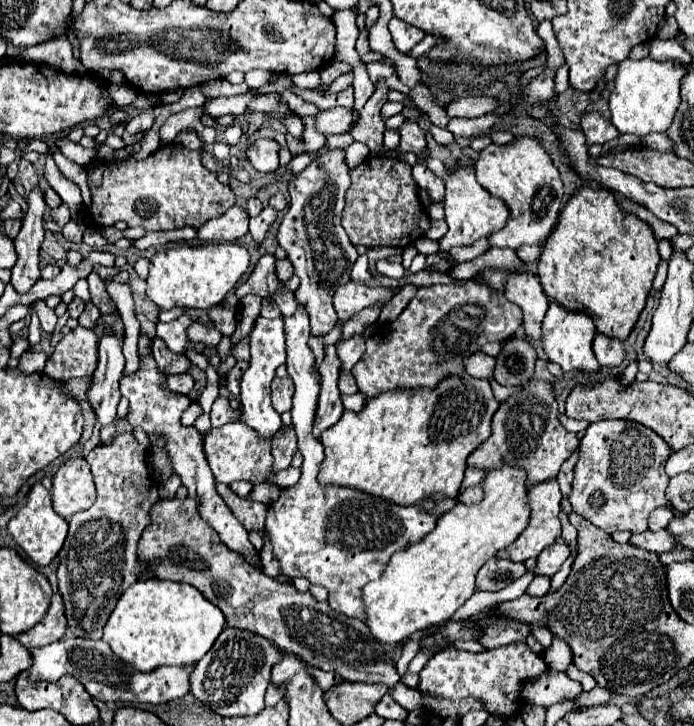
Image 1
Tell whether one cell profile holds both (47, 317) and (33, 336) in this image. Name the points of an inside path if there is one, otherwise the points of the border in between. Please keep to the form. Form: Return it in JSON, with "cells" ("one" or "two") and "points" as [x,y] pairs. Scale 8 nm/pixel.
{"cells":"two","points":[[34,303],[34,311],[38,313],[38,319],[40,319],[42,330]]}

